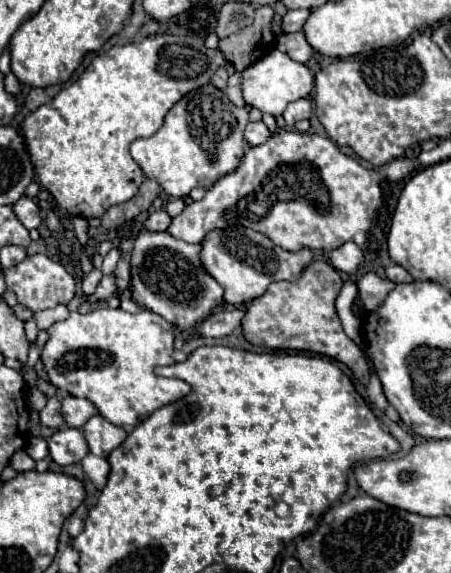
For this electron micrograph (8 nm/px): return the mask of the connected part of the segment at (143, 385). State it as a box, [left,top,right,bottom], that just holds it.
[41,306,191,426]

